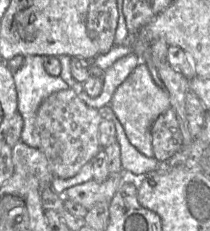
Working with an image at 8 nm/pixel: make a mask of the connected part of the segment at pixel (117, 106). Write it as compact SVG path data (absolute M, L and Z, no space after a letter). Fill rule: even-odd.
M144 63L135 67L116 89L110 102L110 109L123 126L129 142L146 157L154 157L151 145L151 126L157 117L169 108L168 95L153 81Z

